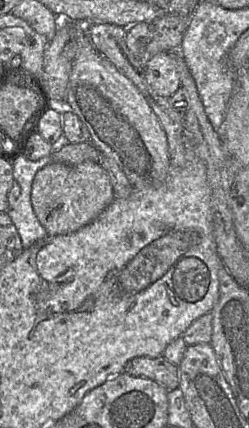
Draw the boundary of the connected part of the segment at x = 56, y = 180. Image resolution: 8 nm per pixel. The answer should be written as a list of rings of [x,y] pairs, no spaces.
[[[93,161],[77,165],[50,162],[36,173],[32,184],[32,207],[48,235],[66,235],[78,231],[94,221],[114,199],[107,172]]]

